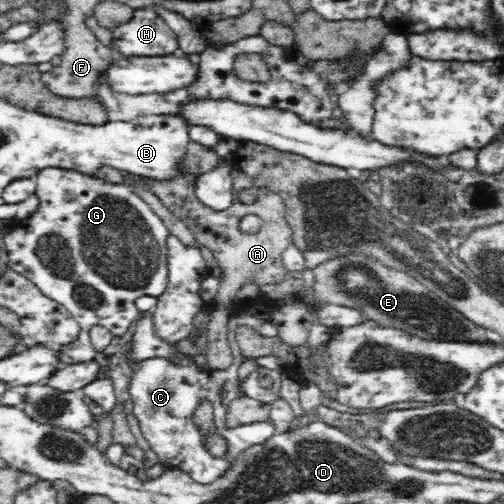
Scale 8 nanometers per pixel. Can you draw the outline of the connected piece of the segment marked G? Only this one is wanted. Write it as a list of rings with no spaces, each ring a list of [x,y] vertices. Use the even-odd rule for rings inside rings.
[[[46,168],[34,178],[37,181],[35,195],[38,198],[38,212],[22,221],[21,227],[14,228],[14,230],[3,234],[2,239],[6,244],[5,249],[8,250],[9,262],[7,266],[34,283],[42,294],[55,300],[59,305],[64,306],[64,308],[67,308],[68,312],[70,312],[80,325],[81,329],[80,334],[78,334],[78,340],[75,343],[72,342],[72,344],[64,344],[64,346],[61,346],[59,349],[59,360],[69,365],[88,362],[91,361],[97,353],[89,336],[89,331],[92,326],[96,326],[96,324],[98,324],[98,326],[105,326],[110,330],[116,340],[124,339],[123,335],[130,330],[132,322],[140,317],[140,310],[138,310],[138,307],[134,304],[136,298],[148,295],[158,297],[166,291],[169,282],[166,240],[171,234],[168,227],[164,225],[164,222],[151,210],[151,207],[146,202],[143,202],[142,198],[136,193],[132,192],[131,188],[126,184],[105,183],[96,176],[84,175],[74,170],[58,168]]]

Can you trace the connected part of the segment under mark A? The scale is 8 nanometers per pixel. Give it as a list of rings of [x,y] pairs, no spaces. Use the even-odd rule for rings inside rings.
[[[191,141],[186,156],[182,160],[182,169],[186,167],[186,174],[178,178],[170,178],[166,182],[144,177],[148,187],[179,220],[186,224],[200,246],[206,246],[213,252],[222,274],[219,278],[220,287],[213,299],[214,311],[210,313],[210,320],[205,332],[207,349],[205,358],[208,366],[214,370],[227,369],[233,363],[233,352],[229,344],[229,318],[232,306],[240,300],[237,298],[238,290],[247,283],[256,283],[258,286],[282,283],[288,271],[282,264],[282,252],[290,246],[290,222],[286,221],[286,204],[282,198],[268,188],[259,188],[257,201],[254,204],[240,204],[236,197],[233,205],[227,210],[214,211],[208,209],[195,195],[197,179],[219,166],[223,156],[218,156],[208,146]],[[254,214],[262,219],[261,229],[257,233],[244,233],[238,229],[239,223],[246,215]]]

